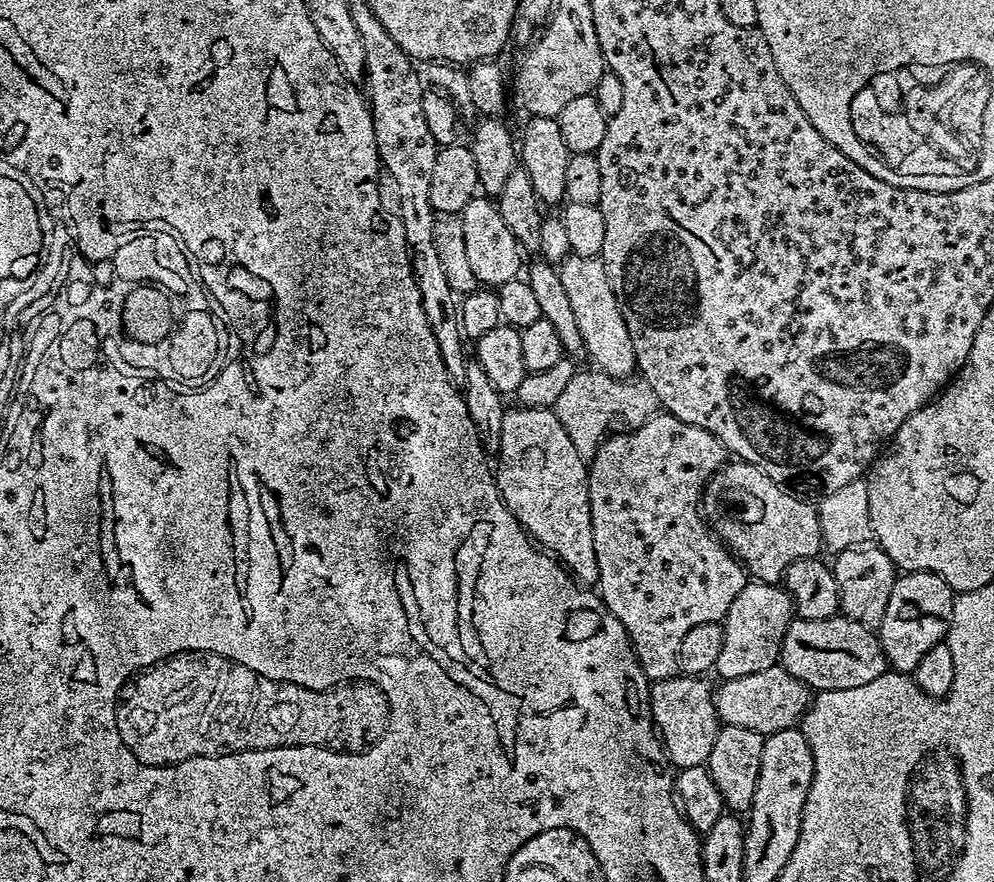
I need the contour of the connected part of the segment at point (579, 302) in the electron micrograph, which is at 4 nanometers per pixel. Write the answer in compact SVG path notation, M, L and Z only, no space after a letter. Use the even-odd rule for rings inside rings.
M569 254L558 271L562 286L570 298L574 310L574 319L578 322L578 331L582 333L584 352L593 360L595 367L608 376L628 378L631 372L637 371L634 342L630 342L630 330L626 330L626 318L614 298L614 290L606 272L604 261L592 256Z

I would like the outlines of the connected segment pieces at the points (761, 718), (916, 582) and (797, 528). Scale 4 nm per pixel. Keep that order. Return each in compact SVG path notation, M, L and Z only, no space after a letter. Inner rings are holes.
M782 666L770 670L758 670L758 674L726 680L719 686L721 688L717 687L714 692L717 717L724 724L742 726L763 736L769 736L778 730L797 727L804 713L808 711L810 703L808 685L794 678Z
M909 572L897 577L878 625L880 645L893 671L913 673L922 656L945 639L955 597L949 584L934 572Z
M743 462L725 463L712 474L711 488L711 527L732 555L744 565L753 581L777 585L783 581L785 570L794 561L816 556L821 551L819 511L813 505L811 508L806 501L799 500L804 498L775 484L763 468Z

